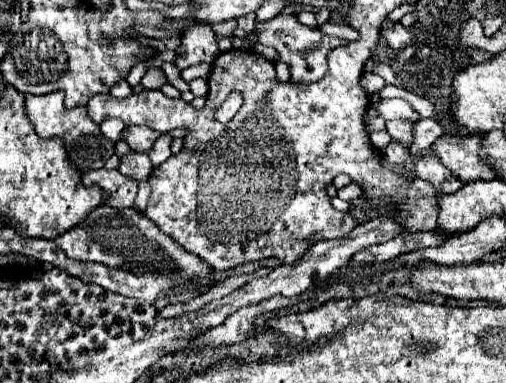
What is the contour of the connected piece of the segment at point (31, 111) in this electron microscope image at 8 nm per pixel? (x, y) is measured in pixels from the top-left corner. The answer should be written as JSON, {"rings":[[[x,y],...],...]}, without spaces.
{"rings":[[[52,91],[48,95],[24,95],[26,97],[26,115],[32,121],[40,137],[60,137],[64,141],[70,161],[78,169],[102,169],[108,157],[114,155],[114,143],[100,133],[100,127],[92,123],[84,107],[66,109],[64,91]]]}

